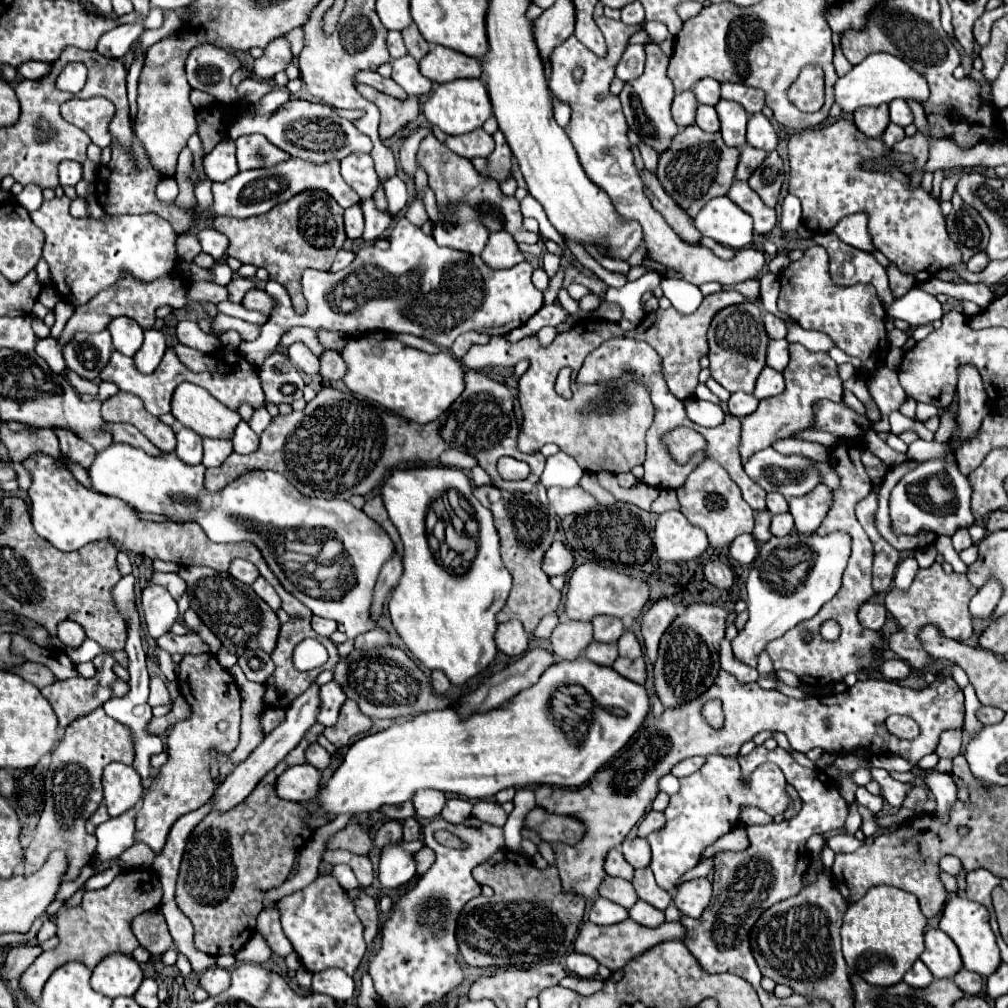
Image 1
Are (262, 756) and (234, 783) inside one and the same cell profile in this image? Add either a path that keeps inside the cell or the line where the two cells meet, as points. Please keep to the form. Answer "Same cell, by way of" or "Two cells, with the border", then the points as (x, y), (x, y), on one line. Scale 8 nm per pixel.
Same cell, by way of (239, 782)

